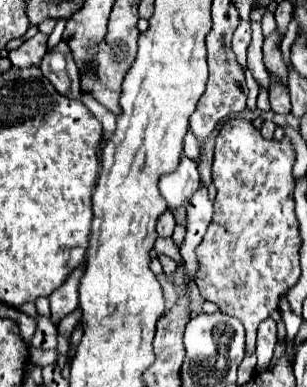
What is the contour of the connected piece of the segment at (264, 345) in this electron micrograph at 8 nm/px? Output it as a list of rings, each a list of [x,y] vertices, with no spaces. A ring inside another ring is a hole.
[[[268,317],[266,321],[262,321],[262,325],[258,327],[258,341],[256,341],[256,355],[258,355],[258,367],[256,371],[266,371],[276,347],[276,323],[272,317]]]

